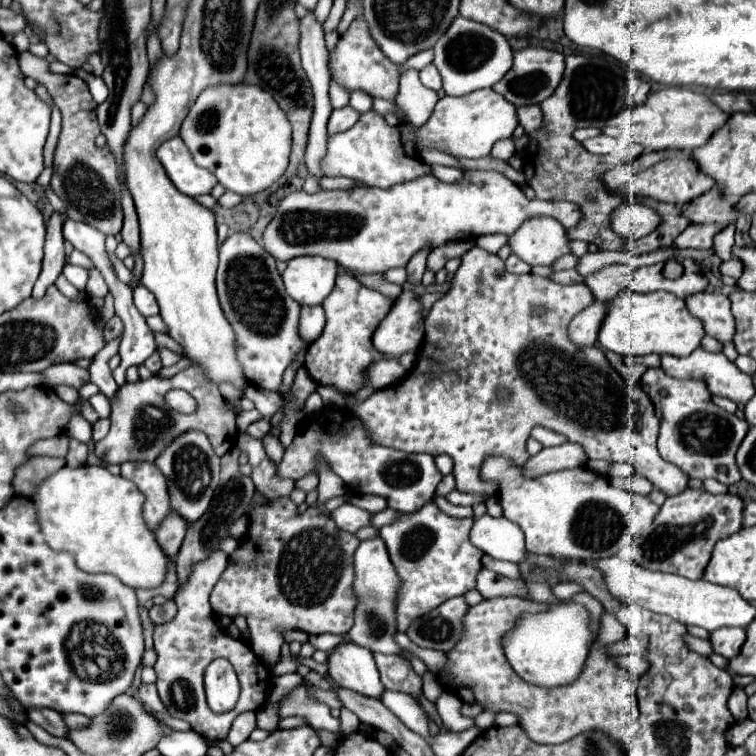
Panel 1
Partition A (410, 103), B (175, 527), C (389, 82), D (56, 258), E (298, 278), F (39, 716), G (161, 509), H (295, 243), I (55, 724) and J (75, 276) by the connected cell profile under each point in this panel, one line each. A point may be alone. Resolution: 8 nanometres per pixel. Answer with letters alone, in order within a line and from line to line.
A
B
C
D
E
F I
G
H
J

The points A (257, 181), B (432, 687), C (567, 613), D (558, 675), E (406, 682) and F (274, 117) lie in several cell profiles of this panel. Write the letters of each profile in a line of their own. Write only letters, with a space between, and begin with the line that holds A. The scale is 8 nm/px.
A F
B
C D
E

